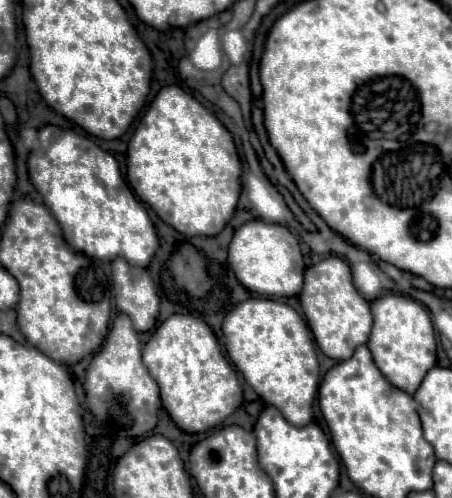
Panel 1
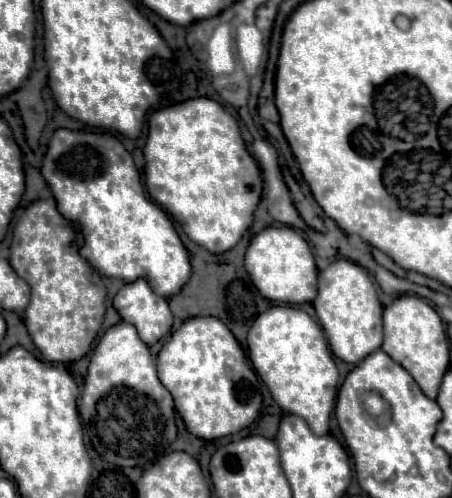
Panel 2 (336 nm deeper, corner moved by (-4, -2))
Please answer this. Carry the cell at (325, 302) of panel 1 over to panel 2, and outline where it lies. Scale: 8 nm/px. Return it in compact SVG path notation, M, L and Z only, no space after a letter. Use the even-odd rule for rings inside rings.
M339 258L319 274L319 294L313 300L317 318L325 330L333 354L349 364L363 360L375 352L383 342L383 306L377 298L377 290L369 278L369 272L359 264Z

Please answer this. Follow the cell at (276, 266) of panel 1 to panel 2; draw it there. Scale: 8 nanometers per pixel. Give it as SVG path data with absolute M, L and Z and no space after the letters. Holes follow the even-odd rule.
M271 226L261 230L245 252L245 270L255 288L273 302L303 304L313 302L317 294L317 268L309 244L287 226Z

